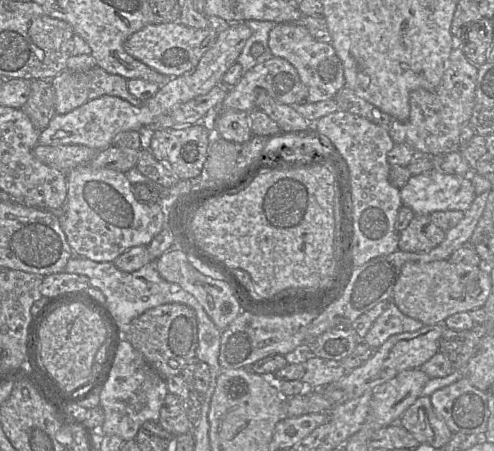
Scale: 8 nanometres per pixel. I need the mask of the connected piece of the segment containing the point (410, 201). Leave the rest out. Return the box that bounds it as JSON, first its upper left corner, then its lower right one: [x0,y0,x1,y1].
[400,169,476,215]

